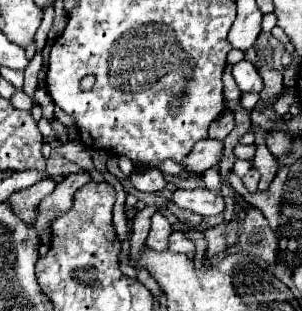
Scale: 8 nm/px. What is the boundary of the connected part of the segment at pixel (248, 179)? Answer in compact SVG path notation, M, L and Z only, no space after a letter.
M251 168L251 170L243 176L243 184L245 184L245 188L247 188L251 194L253 194L253 192L257 192L260 177L260 173L255 170L255 168Z

